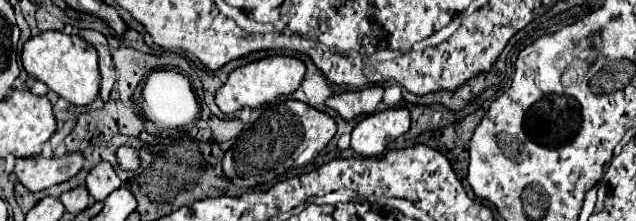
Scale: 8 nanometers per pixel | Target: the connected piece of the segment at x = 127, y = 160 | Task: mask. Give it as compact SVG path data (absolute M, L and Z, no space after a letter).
M119 146L115 150L115 156L117 156L117 168L121 170L137 170L141 166L141 158L139 158L139 152L133 148L133 146Z

